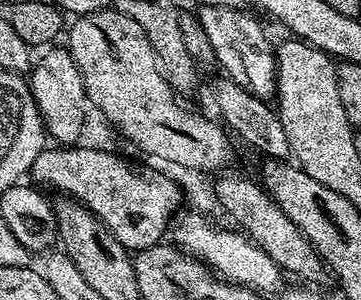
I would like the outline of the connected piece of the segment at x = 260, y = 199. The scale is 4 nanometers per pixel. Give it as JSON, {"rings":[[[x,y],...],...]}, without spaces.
{"rings":[[[219,174],[214,177],[215,192],[219,208],[227,211],[229,215],[235,219],[234,227],[242,232],[251,243],[256,244],[261,250],[265,250],[265,254],[269,254],[269,258],[273,258],[273,262],[284,273],[292,272],[295,276],[304,276],[304,281],[313,282],[319,276],[319,271],[324,271],[325,265],[320,260],[319,255],[315,253],[315,248],[301,234],[301,230],[297,230],[297,226],[293,226],[293,222],[289,222],[289,218],[285,218],[285,214],[276,204],[271,201],[262,185],[254,179],[250,180],[247,176],[227,176],[231,174]]]}

